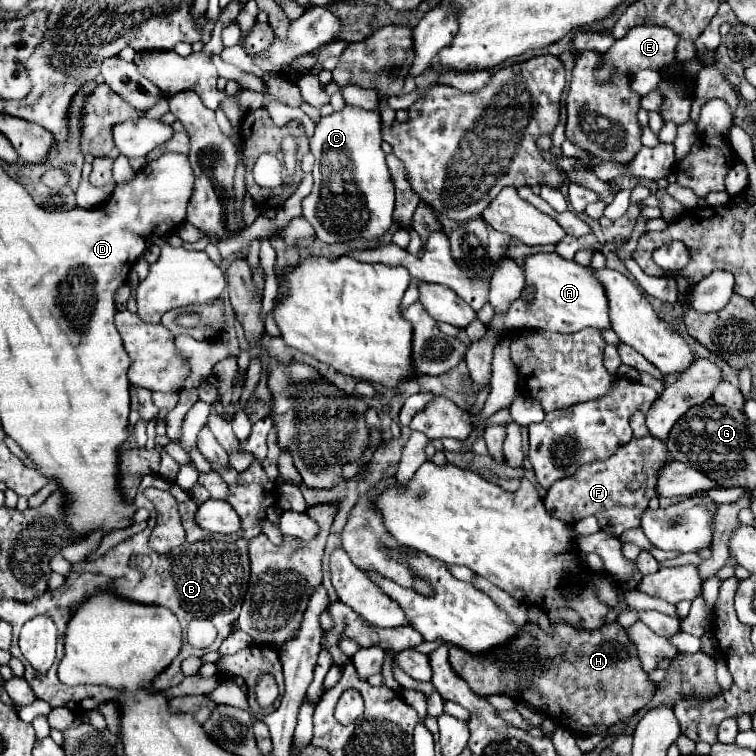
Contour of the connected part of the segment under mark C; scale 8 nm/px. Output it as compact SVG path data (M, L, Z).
M346 104L340 112L324 116L310 138L310 150L316 156L314 188L302 208L316 236L324 244L382 236L392 224L394 182L382 152L380 108L362 110Z

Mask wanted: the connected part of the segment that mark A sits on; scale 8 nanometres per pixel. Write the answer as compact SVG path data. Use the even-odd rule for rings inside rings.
M530 254L522 260L522 270L526 278L524 290L534 288L534 300L518 298L514 300L506 312L496 314L492 318L492 328L496 332L502 330L518 330L518 328L536 328L536 330L552 330L552 332L578 332L582 328L610 328L606 294L598 280L594 280L590 268L582 268L576 262L564 260L558 254Z

